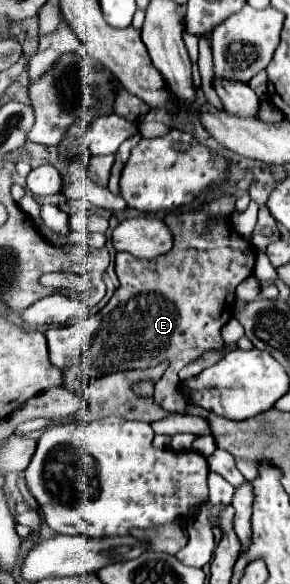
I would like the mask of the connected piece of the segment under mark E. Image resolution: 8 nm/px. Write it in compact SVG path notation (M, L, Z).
M223 196L223 198L219 198L219 200L211 202L211 204L205 204L203 210L199 210L199 212L187 212L187 214L175 214L175 212L171 212L171 214L167 214L163 220L165 220L165 224L171 228L171 234L173 234L173 248L171 248L171 252L167 252L167 254L163 254L163 256L157 256L155 260L139 260L139 258L131 256L131 254L127 254L127 252L117 252L117 258L115 258L115 272L117 272L117 278L119 278L119 284L121 284L121 286L115 290L115 294L113 294L113 298L109 300L109 304L107 304L105 308L101 308L95 316L89 316L89 318L85 318L85 320L81 320L81 322L77 322L77 324L73 324L73 326L49 328L49 332L45 334L45 336L49 338L49 340L47 340L47 342L49 342L49 358L51 358L51 362L53 362L55 366L59 366L59 368L63 370L65 388L77 390L77 388L81 388L83 384L87 384L91 378L97 378L97 376L103 376L103 374L123 372L123 370L127 370L127 368L131 368L131 366L133 366L133 368L155 366L155 364L159 364L161 360L169 360L169 368L165 370L165 376L157 382L157 396L155 396L155 400L157 400L157 404L159 404L163 410L167 410L167 412L185 414L187 404L185 404L185 398L181 396L181 392L177 390L177 384L179 384L179 382L177 382L177 372L179 372L183 366L187 366L189 362L193 362L199 354L203 354L203 352L207 352L207 350L223 348L221 328L223 328L223 324L227 324L227 322L231 320L233 306L235 306L235 294L233 294L233 292L235 292L237 284L241 284L249 274L253 274L253 266L255 266L255 250L253 250L253 246L247 244L247 242L231 228L229 222L217 222L217 224L211 222L215 216L233 214L233 210L235 210L235 196Z

